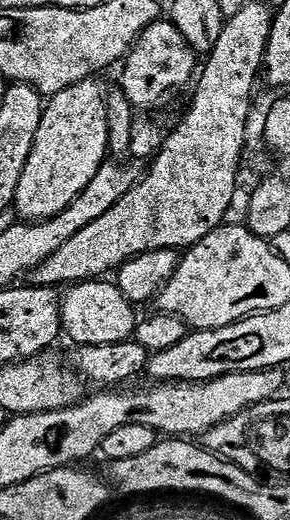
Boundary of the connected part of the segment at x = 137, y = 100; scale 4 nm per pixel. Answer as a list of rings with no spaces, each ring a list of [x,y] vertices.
[[[162,18],[145,33],[143,42],[138,43],[125,57],[125,73],[121,76],[120,91],[134,109],[161,108],[164,104],[171,103],[189,83],[194,83],[199,68],[197,59],[198,53],[189,45],[181,31],[168,19]]]

